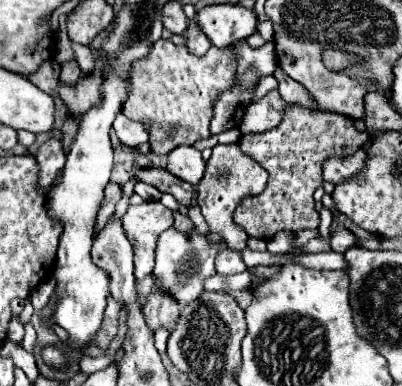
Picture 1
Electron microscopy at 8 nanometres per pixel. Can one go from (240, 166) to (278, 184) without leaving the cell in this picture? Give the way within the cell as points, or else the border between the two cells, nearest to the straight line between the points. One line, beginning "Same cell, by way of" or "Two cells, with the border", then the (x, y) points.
Two cells, with the border (238, 143), (241, 151), (246, 156), (253, 158), (268, 172), (269, 180), (261, 194), (245, 197), (236, 208)

